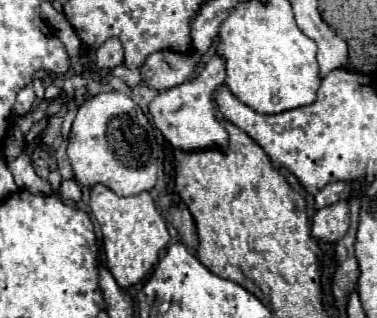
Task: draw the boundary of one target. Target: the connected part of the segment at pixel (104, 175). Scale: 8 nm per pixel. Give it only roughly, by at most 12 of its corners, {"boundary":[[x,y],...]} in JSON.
{"boundary":[[94,95],[68,137],[74,179],[124,197],[156,185],[152,125]]}

